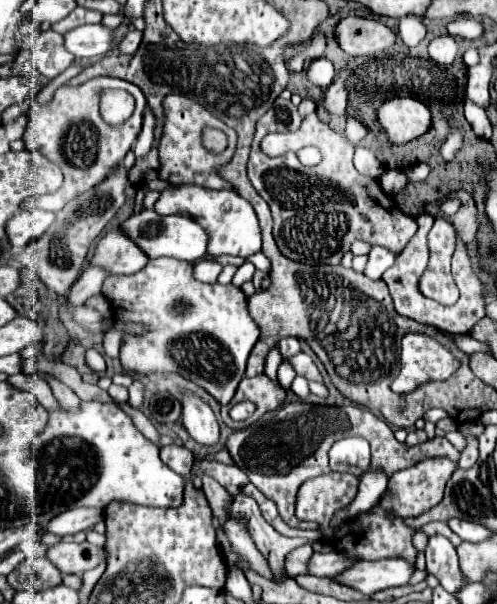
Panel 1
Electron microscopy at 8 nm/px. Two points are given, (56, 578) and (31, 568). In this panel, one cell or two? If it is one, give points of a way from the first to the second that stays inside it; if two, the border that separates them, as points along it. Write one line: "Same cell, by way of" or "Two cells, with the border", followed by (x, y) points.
Same cell, by way of (45, 563)

